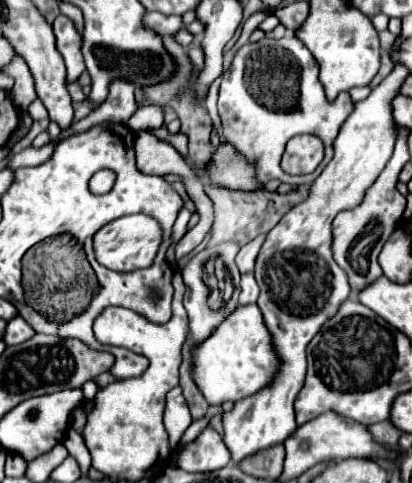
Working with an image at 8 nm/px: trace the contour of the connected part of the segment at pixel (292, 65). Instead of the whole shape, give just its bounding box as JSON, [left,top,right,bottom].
[217,35,353,185]

